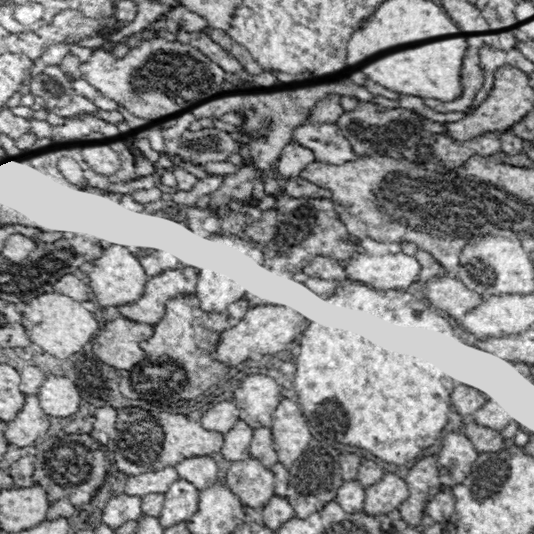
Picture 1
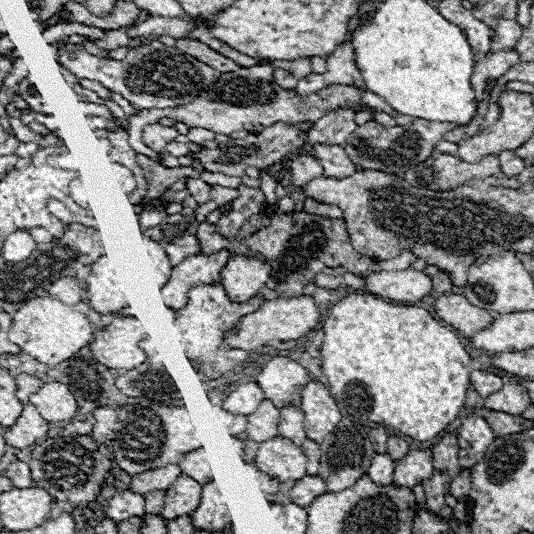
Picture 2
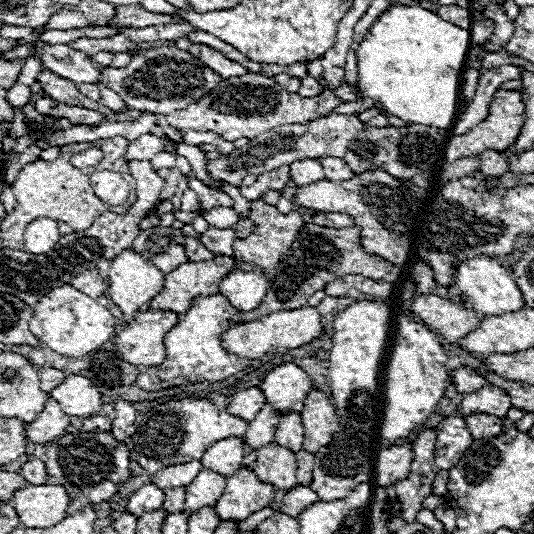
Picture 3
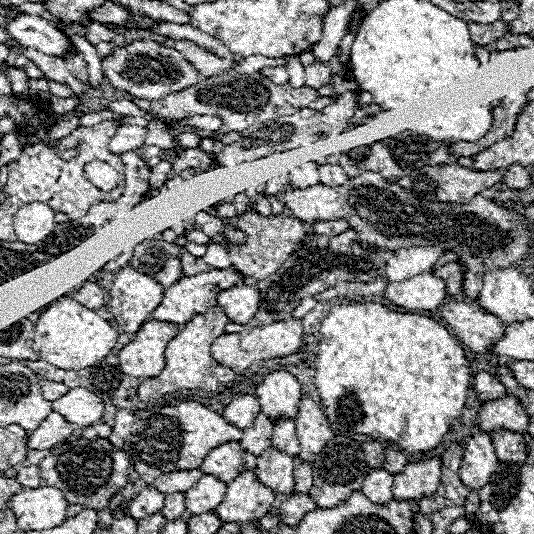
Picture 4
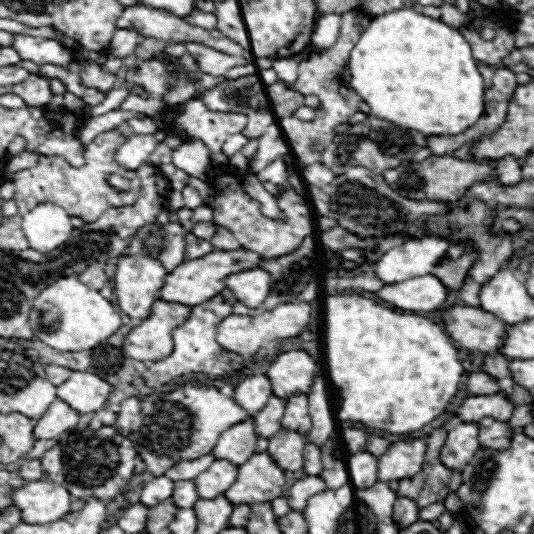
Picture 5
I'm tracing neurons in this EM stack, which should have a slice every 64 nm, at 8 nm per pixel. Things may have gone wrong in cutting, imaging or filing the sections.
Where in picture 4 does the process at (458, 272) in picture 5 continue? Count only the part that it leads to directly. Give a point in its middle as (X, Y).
(451, 274)

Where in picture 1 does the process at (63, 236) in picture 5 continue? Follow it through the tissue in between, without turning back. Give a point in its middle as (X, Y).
(19, 249)

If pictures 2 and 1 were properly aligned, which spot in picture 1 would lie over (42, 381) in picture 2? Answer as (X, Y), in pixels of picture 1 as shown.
(50, 374)

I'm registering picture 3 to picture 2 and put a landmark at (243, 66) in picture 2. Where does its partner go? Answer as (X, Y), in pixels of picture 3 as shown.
(250, 71)

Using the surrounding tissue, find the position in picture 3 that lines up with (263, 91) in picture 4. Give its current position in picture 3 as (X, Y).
(275, 96)

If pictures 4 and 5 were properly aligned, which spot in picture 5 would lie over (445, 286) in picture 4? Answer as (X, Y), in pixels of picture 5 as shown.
(436, 285)

